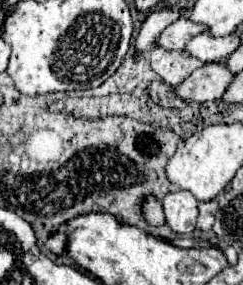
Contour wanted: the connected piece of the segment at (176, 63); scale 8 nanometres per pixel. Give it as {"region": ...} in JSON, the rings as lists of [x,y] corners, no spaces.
{"region":[[[163,46],[151,50],[149,64],[161,76],[161,80],[173,88],[179,86],[193,70],[203,66],[201,60],[189,56],[185,50],[167,50]]]}

